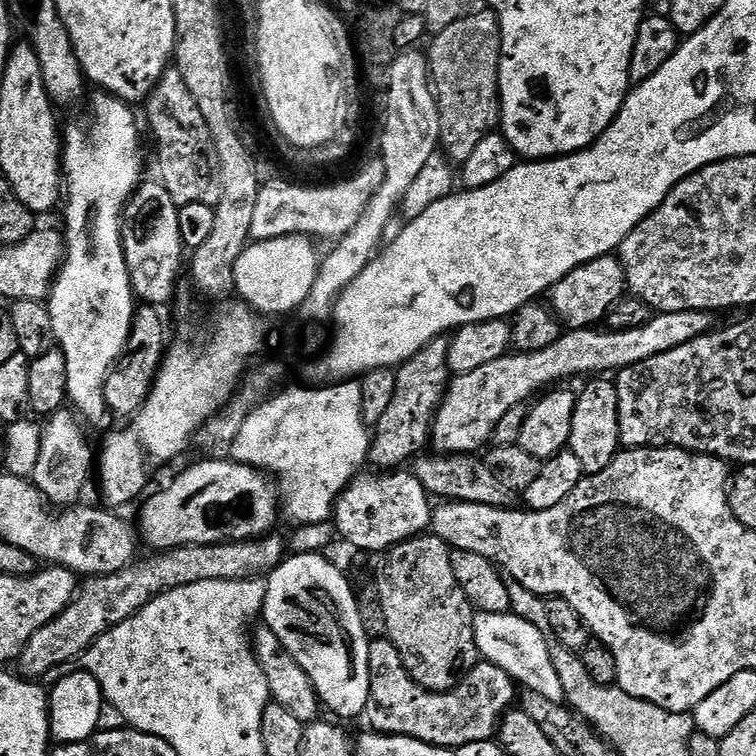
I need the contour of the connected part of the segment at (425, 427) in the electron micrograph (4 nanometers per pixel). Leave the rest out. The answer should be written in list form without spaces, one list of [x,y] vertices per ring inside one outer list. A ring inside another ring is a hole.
[[[441,338],[438,340],[432,340],[426,346],[422,346],[422,350],[418,350],[418,354],[414,354],[414,358],[410,358],[401,364],[399,368],[395,369],[394,376],[396,376],[396,381],[392,384],[392,397],[388,400],[388,405],[380,412],[380,417],[376,420],[376,428],[374,424],[374,431],[370,436],[370,443],[368,445],[368,464],[371,465],[373,469],[376,470],[400,470],[405,467],[404,464],[407,462],[415,461],[416,457],[421,455],[429,447],[430,441],[432,439],[432,423],[436,417],[436,412],[440,409],[440,404],[444,401],[445,394],[448,393],[448,382],[450,379],[450,371],[448,368],[448,346],[449,341],[447,339]]]

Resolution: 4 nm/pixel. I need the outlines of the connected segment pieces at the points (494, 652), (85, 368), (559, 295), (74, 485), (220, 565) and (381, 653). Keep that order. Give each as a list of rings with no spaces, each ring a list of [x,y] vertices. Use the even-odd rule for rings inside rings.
[[[511,611],[502,614],[480,612],[474,620],[474,638],[481,657],[487,663],[506,670],[521,689],[542,694],[550,698],[550,702],[565,703],[558,673],[551,664],[550,650],[546,650],[546,642],[533,624],[512,615]]]
[[[96,95],[100,96],[92,100],[92,125],[84,129],[72,124],[62,132],[66,251],[46,301],[55,343],[66,358],[68,400],[85,421],[106,416],[104,383],[128,346],[134,295],[124,257],[122,221],[125,204],[142,183],[135,114],[117,96]]]
[[[615,255],[599,256],[579,264],[570,274],[563,276],[550,290],[550,307],[561,325],[572,330],[588,330],[605,319],[625,295],[624,267]]]
[[[72,410],[56,412],[43,421],[40,437],[44,444],[44,456],[38,456],[40,472],[32,472],[31,479],[53,507],[68,508],[77,505],[88,478],[88,471],[91,468],[93,471],[94,452],[88,449],[88,436],[84,433],[83,426],[85,427],[77,413]],[[48,472],[52,472],[52,476],[48,476]]]
[[[276,535],[261,536],[258,540],[235,540],[232,544],[187,544],[181,548],[169,548],[159,554],[152,554],[149,560],[137,559],[124,569],[118,570],[117,573],[110,573],[108,576],[87,577],[79,585],[76,597],[70,602],[70,606],[66,606],[66,610],[62,610],[62,614],[58,614],[58,618],[54,618],[46,626],[42,626],[42,630],[38,630],[34,634],[34,638],[30,638],[30,642],[26,642],[26,646],[20,651],[18,657],[19,675],[36,682],[41,679],[39,676],[44,676],[47,672],[52,672],[55,668],[70,663],[75,656],[76,659],[83,657],[84,652],[99,636],[106,634],[114,626],[126,622],[126,618],[138,614],[138,610],[142,610],[163,592],[203,580],[255,580],[267,577],[286,559],[284,540]]]
[[[387,638],[381,640],[373,639],[368,646],[368,669],[370,670],[370,694],[368,701],[364,707],[363,715],[368,716],[367,727],[374,732],[383,732],[386,736],[405,736],[406,738],[414,738],[423,744],[429,744],[435,748],[461,748],[468,744],[468,683],[459,684],[452,692],[431,692],[422,686],[418,686],[418,682],[414,682],[414,678],[410,678],[410,674],[406,670],[406,666],[402,662],[402,654],[398,654],[398,650]]]

